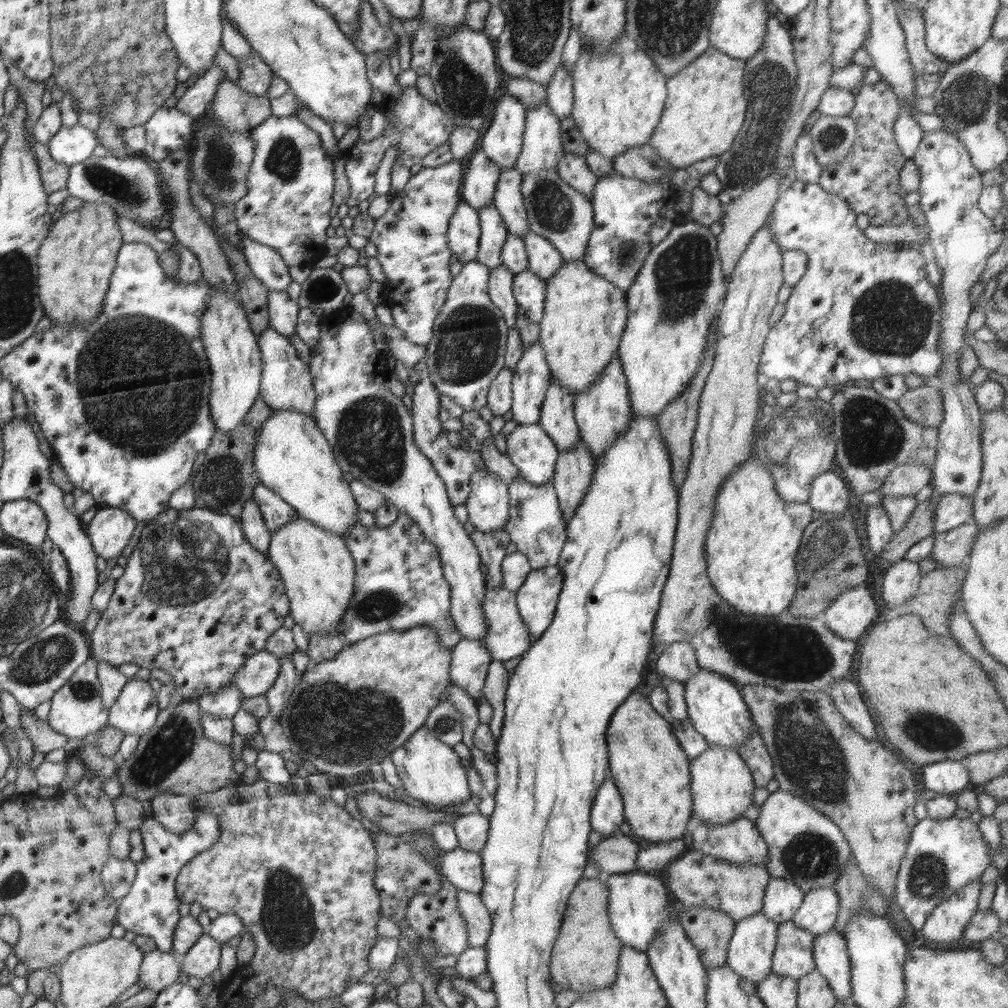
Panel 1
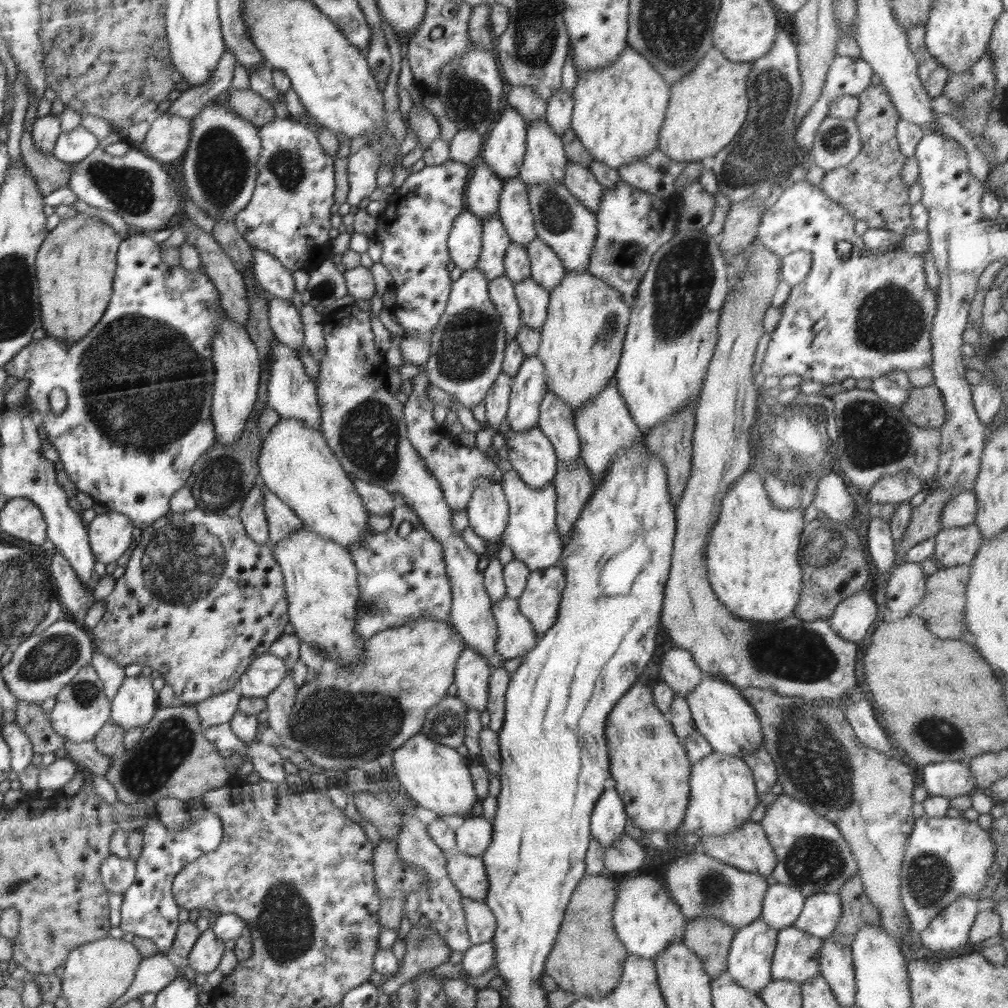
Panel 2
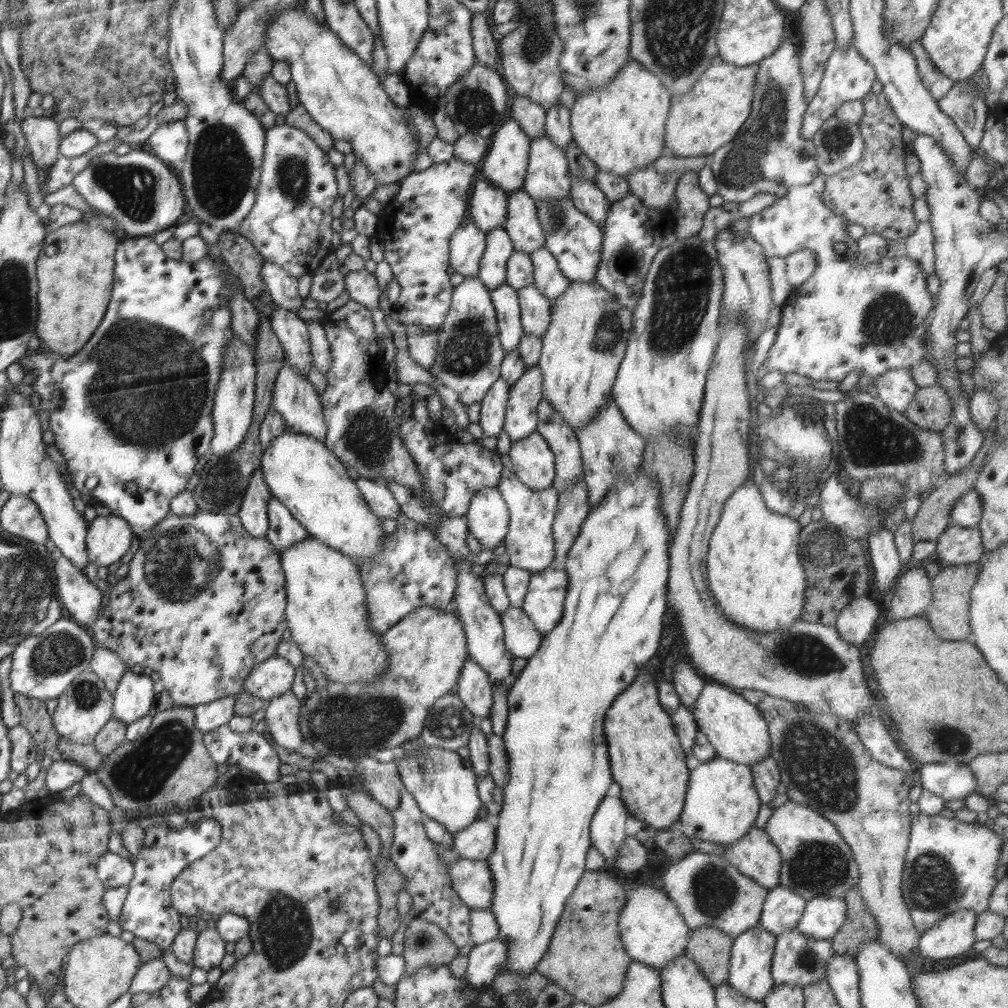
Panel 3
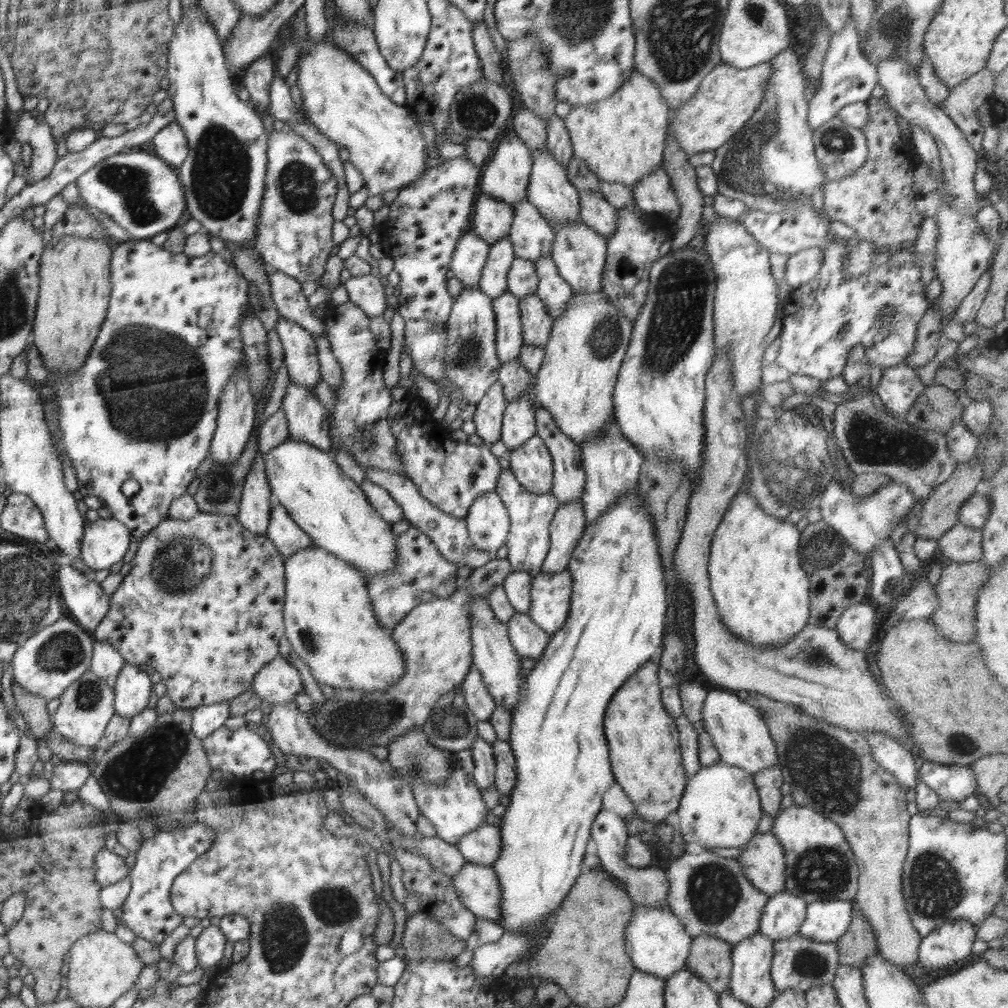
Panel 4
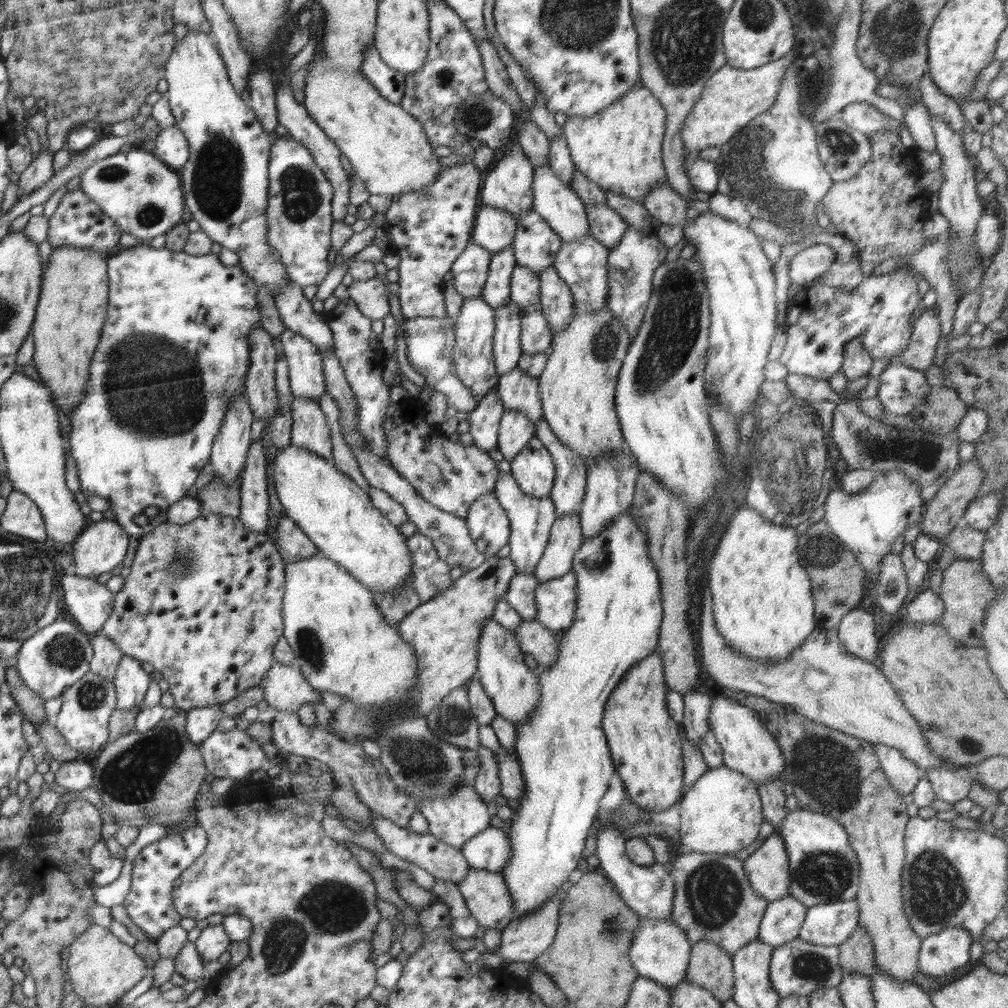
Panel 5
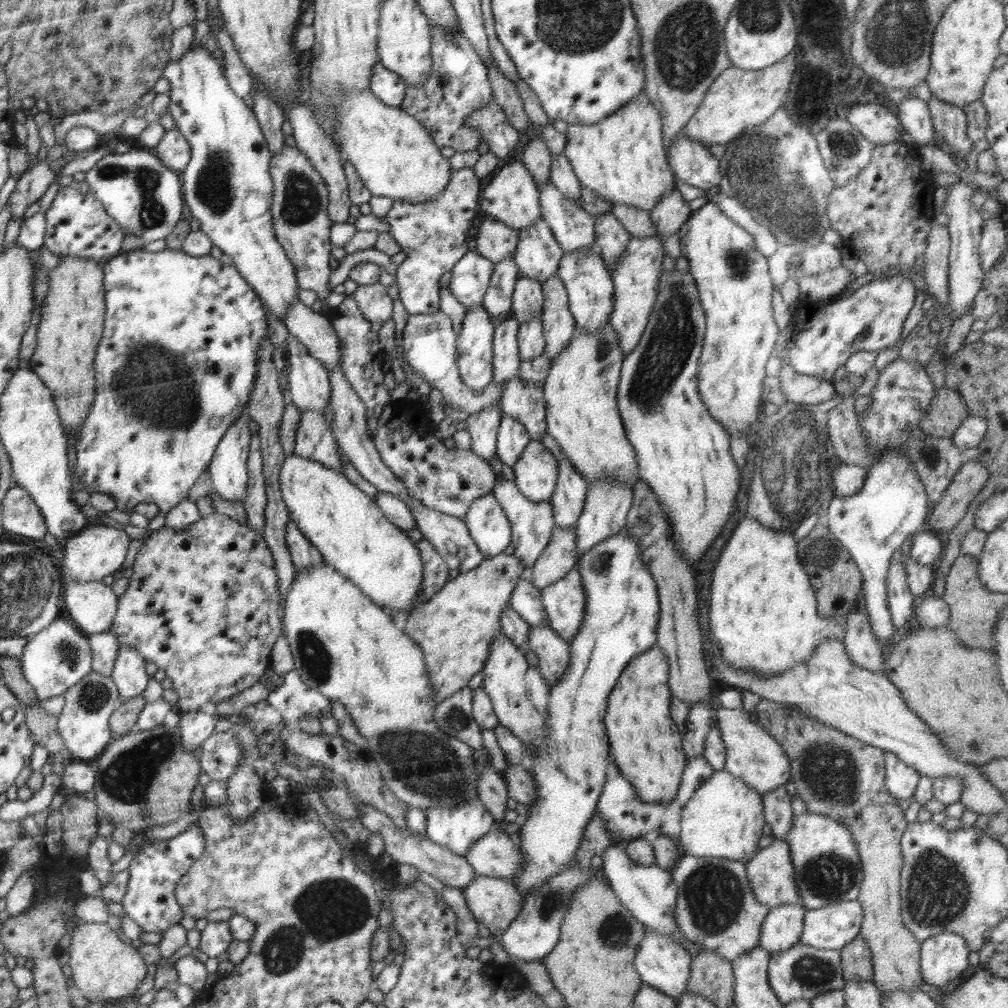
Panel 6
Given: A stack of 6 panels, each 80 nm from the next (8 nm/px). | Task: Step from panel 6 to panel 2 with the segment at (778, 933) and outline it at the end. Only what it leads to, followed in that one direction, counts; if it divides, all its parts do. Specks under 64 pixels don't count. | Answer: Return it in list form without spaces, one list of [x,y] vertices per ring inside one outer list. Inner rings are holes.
[[[770,882],[760,918],[777,932],[792,927],[802,913],[805,901],[806,897],[792,885]]]

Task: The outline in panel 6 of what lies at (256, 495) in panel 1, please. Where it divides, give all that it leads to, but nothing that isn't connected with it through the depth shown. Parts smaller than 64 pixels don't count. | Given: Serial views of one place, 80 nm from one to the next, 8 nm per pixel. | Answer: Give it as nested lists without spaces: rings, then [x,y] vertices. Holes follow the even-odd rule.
[[[295,522],[288,523],[285,534],[286,548],[297,572],[309,570],[312,565],[320,565],[324,562],[318,550],[300,532]]]

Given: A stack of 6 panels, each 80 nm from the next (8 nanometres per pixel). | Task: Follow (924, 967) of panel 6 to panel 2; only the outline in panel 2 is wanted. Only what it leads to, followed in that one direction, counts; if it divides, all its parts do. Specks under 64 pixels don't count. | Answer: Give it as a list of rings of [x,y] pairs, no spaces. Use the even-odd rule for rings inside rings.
[[[979,897],[956,898],[956,901],[930,921],[928,929],[919,934],[921,944],[932,952],[954,952],[968,944],[968,933],[978,915]]]

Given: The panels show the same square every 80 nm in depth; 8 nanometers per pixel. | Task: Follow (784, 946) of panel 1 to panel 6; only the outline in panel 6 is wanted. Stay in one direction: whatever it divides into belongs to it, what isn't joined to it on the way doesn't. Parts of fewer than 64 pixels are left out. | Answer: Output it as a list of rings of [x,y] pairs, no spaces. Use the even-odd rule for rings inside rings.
[[[797,942],[782,953],[771,956],[767,970],[770,988],[784,1005],[793,1000],[812,1000],[825,992],[844,988],[840,951],[821,950]]]

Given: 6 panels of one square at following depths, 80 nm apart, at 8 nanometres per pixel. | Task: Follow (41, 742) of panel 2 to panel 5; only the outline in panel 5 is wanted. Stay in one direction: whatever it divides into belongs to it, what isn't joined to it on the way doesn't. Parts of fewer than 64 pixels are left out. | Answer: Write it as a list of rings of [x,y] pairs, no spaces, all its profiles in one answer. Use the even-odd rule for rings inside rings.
[[[14,666],[7,667],[5,683],[8,684],[11,696],[16,701],[16,704],[19,705],[20,710],[29,714],[29,720],[32,724],[39,725],[46,719],[45,701],[24,684]]]

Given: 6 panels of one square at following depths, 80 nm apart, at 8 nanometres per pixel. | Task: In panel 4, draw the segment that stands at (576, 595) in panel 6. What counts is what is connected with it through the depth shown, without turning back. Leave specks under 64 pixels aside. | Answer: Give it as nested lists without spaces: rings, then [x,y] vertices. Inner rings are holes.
[[[569,570],[533,577],[528,616],[549,635],[564,626],[569,615],[573,578]]]

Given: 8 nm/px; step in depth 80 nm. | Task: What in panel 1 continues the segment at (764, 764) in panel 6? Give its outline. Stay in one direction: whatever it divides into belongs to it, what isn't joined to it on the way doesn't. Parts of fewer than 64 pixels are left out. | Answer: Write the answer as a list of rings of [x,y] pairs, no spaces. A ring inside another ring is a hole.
[[[699,668],[684,686],[688,718],[709,744],[737,750],[751,737],[755,731],[752,717],[735,683],[717,672]]]

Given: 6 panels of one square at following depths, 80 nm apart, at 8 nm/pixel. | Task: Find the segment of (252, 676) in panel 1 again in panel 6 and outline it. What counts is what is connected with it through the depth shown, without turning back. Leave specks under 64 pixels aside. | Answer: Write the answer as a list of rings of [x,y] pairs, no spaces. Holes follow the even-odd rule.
[[[296,669],[285,674],[284,682],[278,688],[271,685],[271,690],[266,698],[268,706],[280,712],[285,724],[297,724],[298,720],[308,714],[314,717],[331,714],[330,699],[308,688]]]

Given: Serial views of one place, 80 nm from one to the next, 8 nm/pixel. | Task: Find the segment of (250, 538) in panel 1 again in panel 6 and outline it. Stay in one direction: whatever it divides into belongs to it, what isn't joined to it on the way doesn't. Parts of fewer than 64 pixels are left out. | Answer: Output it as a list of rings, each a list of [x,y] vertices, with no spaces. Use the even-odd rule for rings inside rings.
[[[257,434],[251,436],[248,469],[248,487],[246,497],[242,500],[247,514],[246,526],[260,530],[265,526],[265,508],[267,505],[266,484],[263,476],[263,457],[261,441]]]

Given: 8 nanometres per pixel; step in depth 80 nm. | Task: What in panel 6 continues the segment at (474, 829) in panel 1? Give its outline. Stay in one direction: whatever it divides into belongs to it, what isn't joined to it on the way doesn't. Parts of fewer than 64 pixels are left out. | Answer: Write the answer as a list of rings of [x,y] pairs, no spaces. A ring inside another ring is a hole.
[[[496,827],[482,835],[464,857],[476,874],[513,881],[525,862],[517,838]]]

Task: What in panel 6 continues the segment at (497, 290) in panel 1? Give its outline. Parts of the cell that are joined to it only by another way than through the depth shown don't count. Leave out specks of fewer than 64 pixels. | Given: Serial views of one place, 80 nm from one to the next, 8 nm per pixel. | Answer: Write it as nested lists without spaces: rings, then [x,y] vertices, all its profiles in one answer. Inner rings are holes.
[[[509,310],[509,314],[505,316],[505,319],[501,321],[501,323],[495,327],[495,331],[493,334],[493,382],[502,386],[513,377],[519,374],[519,366],[521,363],[521,358],[519,357],[518,350],[518,329],[520,323],[515,319],[515,315],[513,314],[513,310]]]

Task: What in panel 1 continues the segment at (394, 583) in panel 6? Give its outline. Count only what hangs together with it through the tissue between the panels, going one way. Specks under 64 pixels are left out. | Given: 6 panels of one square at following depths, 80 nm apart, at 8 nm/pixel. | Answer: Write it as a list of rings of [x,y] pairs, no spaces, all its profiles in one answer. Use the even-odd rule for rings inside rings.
[[[274,411],[257,432],[253,467],[260,484],[270,488],[288,503],[297,514],[338,536],[347,534],[357,524],[359,508],[336,464],[332,448],[318,429],[313,416],[298,411]]]

